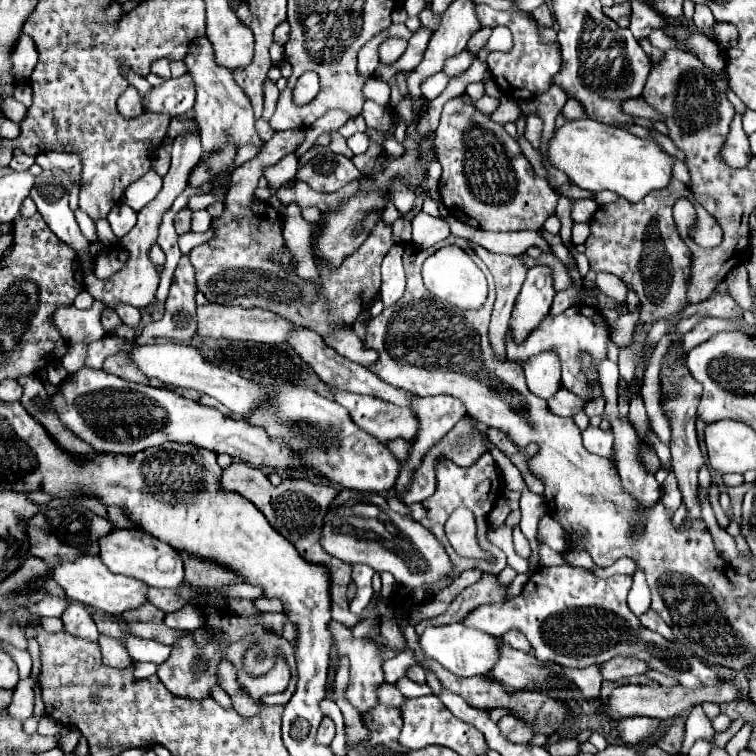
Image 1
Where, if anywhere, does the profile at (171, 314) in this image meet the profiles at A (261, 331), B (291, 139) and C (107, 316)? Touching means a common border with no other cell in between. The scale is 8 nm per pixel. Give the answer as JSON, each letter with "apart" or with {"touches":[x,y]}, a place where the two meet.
{"A":{"touches":[196,321]},"B":{"touches":[194,271]},"C":"apart"}

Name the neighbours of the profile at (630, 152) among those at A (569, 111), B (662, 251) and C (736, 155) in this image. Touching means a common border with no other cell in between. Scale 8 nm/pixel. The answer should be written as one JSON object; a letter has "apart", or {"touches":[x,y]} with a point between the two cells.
{"A":{"touches":[577,118]},"B":{"touches":[647,194]},"C":"apart"}

